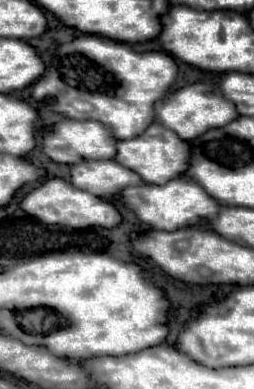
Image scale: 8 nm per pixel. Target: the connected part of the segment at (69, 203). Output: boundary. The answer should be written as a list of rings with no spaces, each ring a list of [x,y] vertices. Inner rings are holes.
[[[48,179],[44,181],[40,187],[32,189],[22,201],[20,201],[20,209],[32,217],[36,217],[38,221],[46,223],[46,225],[68,225],[72,229],[86,229],[86,227],[116,227],[120,223],[120,213],[116,211],[116,207],[108,201],[102,201],[100,197],[80,191],[76,187],[72,187],[68,181],[64,179]]]

